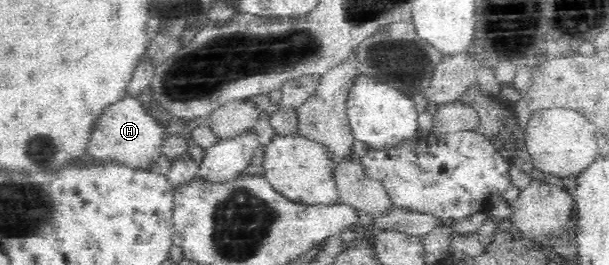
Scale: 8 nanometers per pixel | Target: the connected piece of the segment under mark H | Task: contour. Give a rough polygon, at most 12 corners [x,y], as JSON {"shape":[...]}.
{"shape":[[124,96],[92,124],[86,155],[148,171],[166,128]]}

